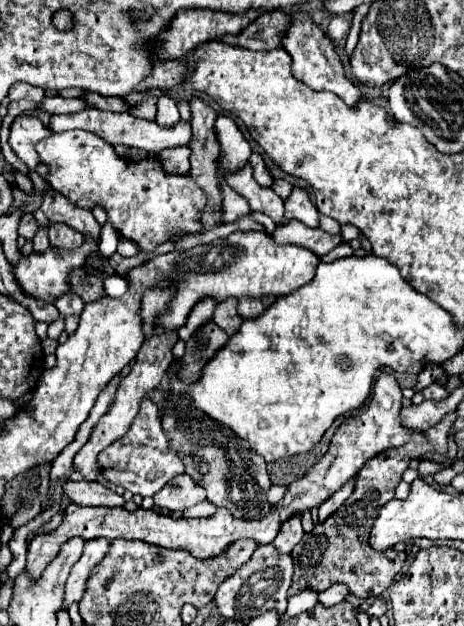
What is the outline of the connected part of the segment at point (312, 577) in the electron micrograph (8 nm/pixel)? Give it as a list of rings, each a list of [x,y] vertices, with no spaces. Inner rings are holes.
[[[393,447],[371,457],[371,461],[363,465],[357,475],[353,495],[327,521],[315,525],[315,529],[305,533],[299,545],[295,545],[291,553],[295,561],[295,575],[289,587],[289,595],[297,595],[303,589],[321,593],[333,583],[345,583],[353,595],[373,599],[391,585],[393,577],[403,569],[407,553],[393,549],[371,549],[369,535],[375,517],[379,517],[379,509],[395,497],[395,487],[401,481],[403,471],[409,467],[409,461],[411,457],[407,455],[405,447]]]

